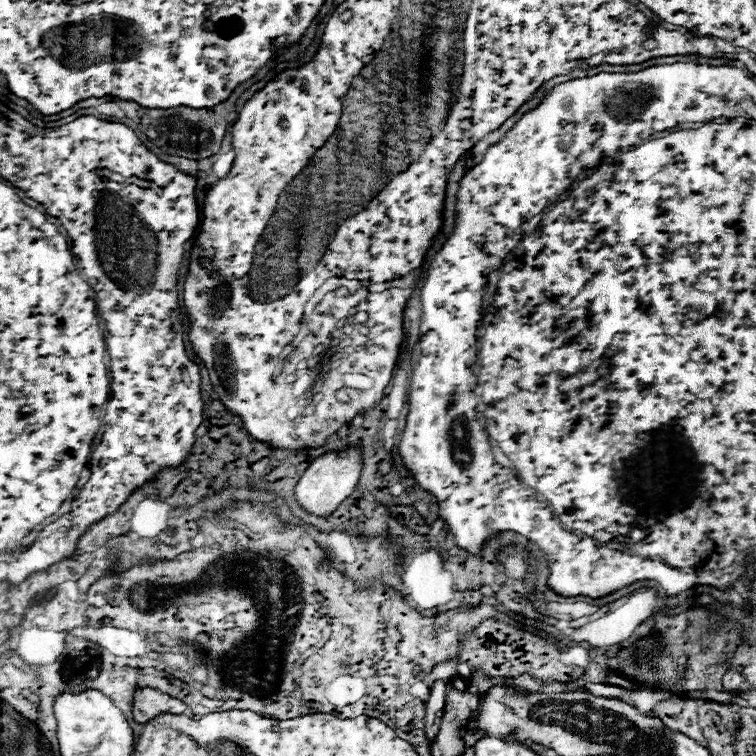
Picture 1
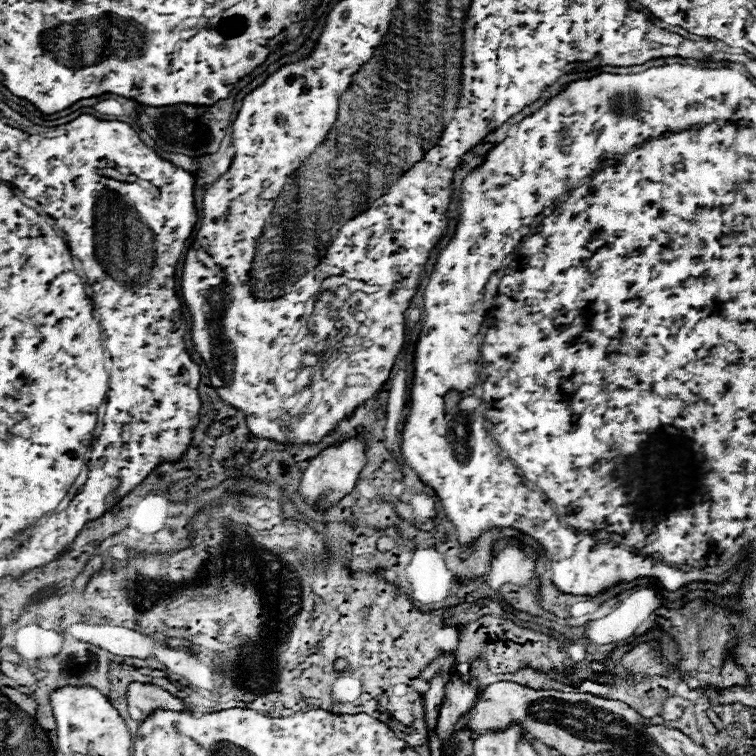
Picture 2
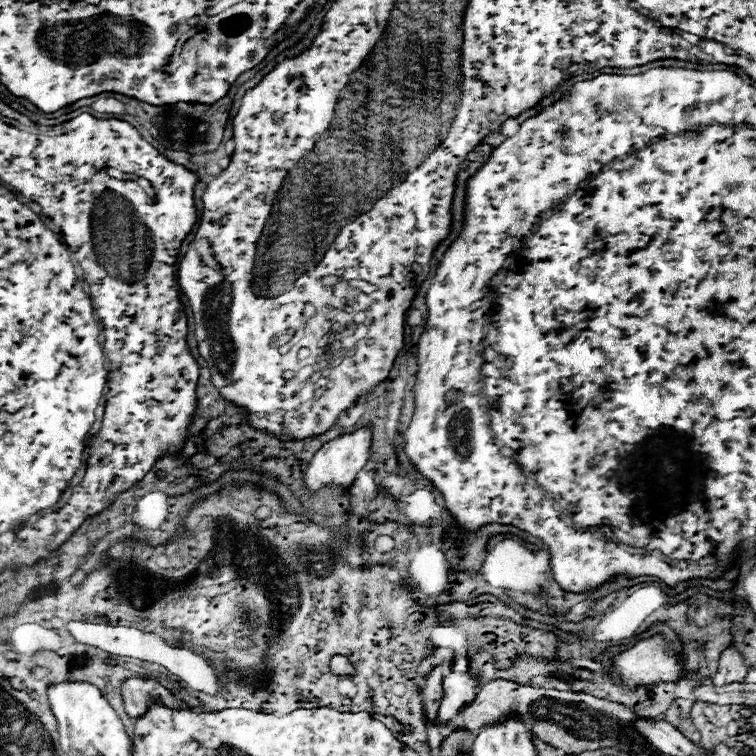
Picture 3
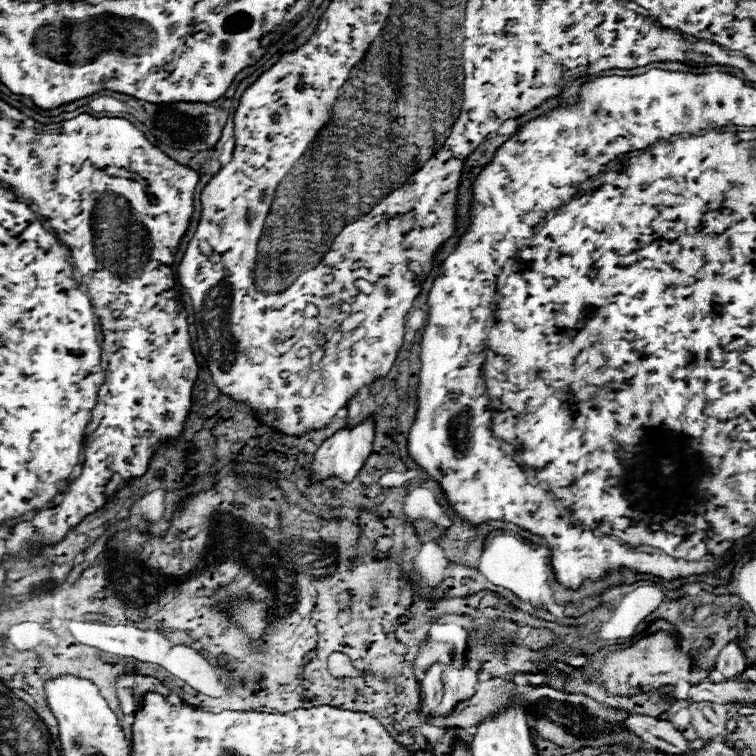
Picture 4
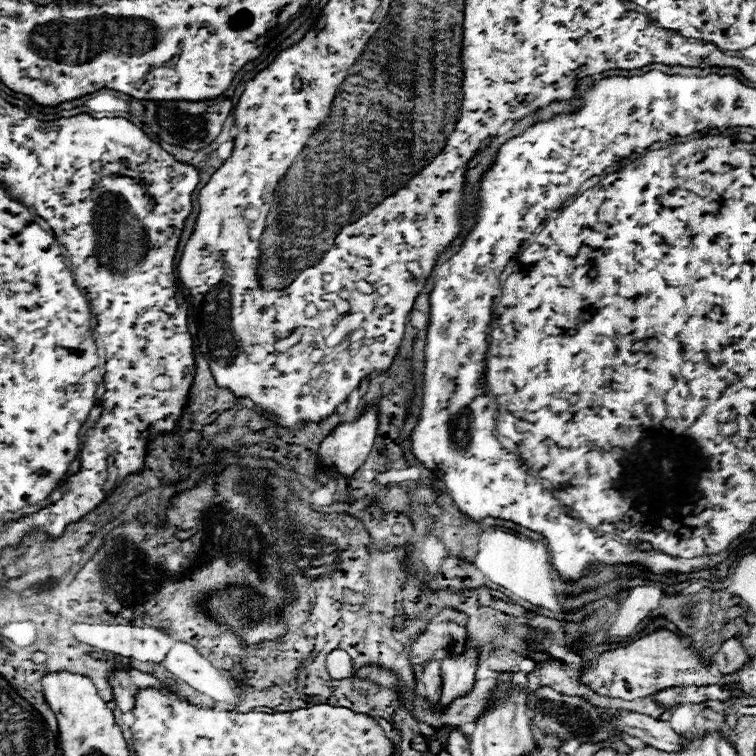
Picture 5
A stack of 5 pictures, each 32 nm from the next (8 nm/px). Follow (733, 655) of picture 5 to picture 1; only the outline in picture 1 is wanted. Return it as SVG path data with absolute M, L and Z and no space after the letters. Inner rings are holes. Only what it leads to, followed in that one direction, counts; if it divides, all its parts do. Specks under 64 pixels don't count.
M726 672L722 684L724 684L726 692L746 692L750 688L750 684L736 672Z

